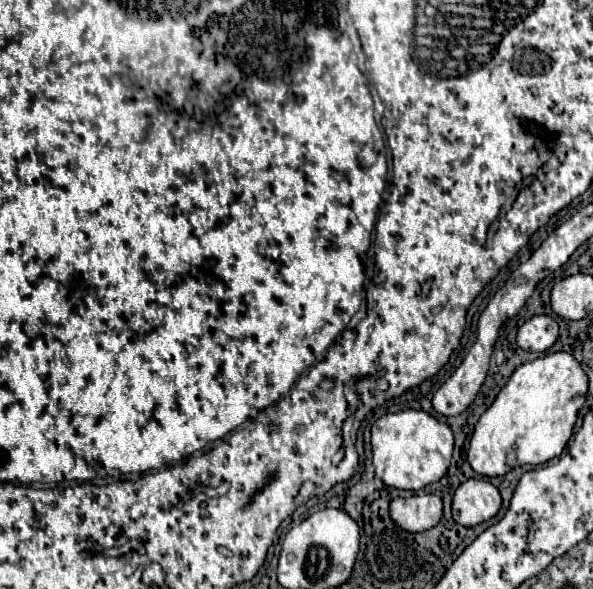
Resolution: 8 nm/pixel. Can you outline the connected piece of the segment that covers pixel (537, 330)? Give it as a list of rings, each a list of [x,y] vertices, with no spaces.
[[[535,315],[517,331],[517,345],[525,351],[547,351],[559,337],[559,325],[549,315]]]

